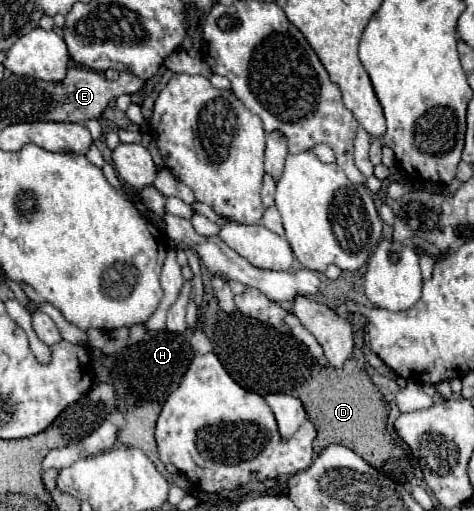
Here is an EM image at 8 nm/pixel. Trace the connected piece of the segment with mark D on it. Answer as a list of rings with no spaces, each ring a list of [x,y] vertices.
[[[204,281],[204,313],[202,327],[214,345],[214,353],[224,363],[224,369],[230,377],[246,391],[268,395],[268,393],[286,393],[294,395],[302,401],[308,419],[316,427],[314,451],[320,453],[332,443],[340,443],[358,453],[368,465],[384,473],[386,477],[406,485],[414,469],[410,459],[402,447],[392,445],[392,437],[386,431],[386,401],[382,393],[374,387],[362,363],[362,339],[358,329],[358,339],[354,347],[354,355],[344,363],[342,369],[320,367],[316,359],[300,345],[294,337],[282,335],[266,323],[244,317],[240,313],[214,313],[220,311],[214,305],[214,293],[210,289],[210,281]]]

